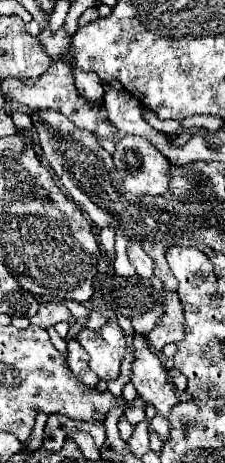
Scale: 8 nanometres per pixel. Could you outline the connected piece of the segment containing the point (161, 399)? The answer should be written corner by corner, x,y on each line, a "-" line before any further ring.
135,334
135,362
131,372
131,382
135,384
139,396
147,404
153,404
159,416
169,420
171,410
179,404
173,392
175,384
169,380
161,360
147,348
145,338
141,334

